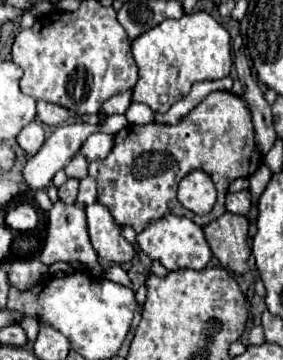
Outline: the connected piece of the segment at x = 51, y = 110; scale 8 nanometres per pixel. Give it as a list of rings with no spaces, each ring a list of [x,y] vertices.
[[[38,100],[38,102],[36,102],[36,118],[38,118],[42,124],[58,126],[58,124],[70,120],[70,118],[76,118],[76,114],[72,114],[70,110],[62,108],[62,106],[56,106],[56,104]]]

